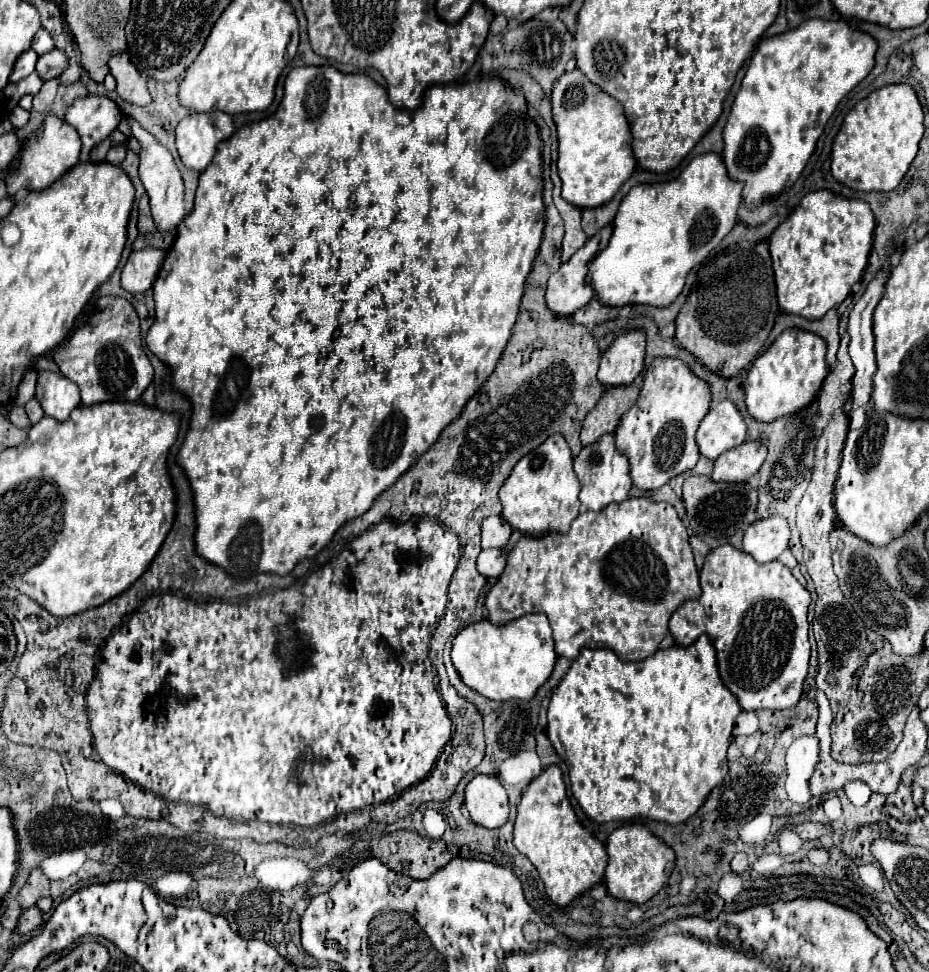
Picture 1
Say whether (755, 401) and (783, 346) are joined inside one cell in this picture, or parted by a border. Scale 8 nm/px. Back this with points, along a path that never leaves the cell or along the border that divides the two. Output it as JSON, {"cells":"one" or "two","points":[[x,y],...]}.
{"cells":"one","points":[[779,378],[777,367]]}

